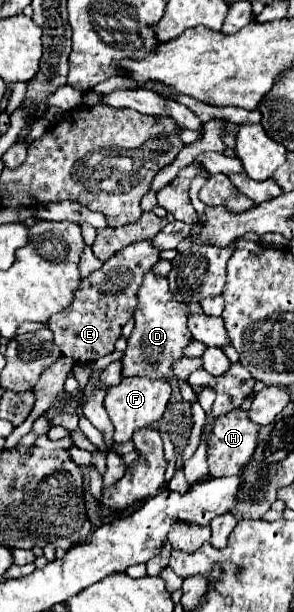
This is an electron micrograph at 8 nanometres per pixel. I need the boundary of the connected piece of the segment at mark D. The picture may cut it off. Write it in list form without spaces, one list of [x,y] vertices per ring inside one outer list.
[[[151,269],[143,275],[143,285],[137,293],[137,307],[133,313],[135,329],[127,339],[127,351],[123,357],[123,377],[145,375],[151,379],[165,379],[173,375],[173,361],[183,357],[185,345],[191,341],[191,333],[187,329],[187,315],[201,313],[199,303],[179,303],[167,287],[165,277],[155,277]]]

